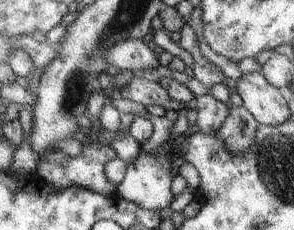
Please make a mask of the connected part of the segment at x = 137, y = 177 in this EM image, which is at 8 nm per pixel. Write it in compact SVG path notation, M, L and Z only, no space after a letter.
M161 146L155 153L145 153L143 150L139 158L132 164L127 166L126 176L123 181L118 185L117 194L124 200L133 202L138 206L153 211L161 211L169 207L173 202L173 194L171 194L171 181L170 170L171 158L168 151L169 146Z

